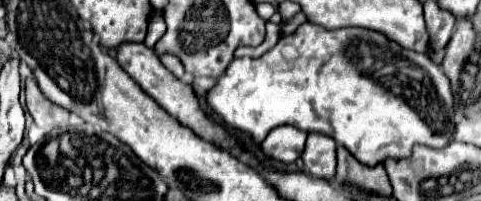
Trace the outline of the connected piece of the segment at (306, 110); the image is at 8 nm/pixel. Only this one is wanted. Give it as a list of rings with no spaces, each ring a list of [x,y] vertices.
[[[311,22],[301,24],[297,32],[281,36],[261,58],[235,58],[217,86],[207,94],[207,102],[231,128],[249,132],[255,142],[263,142],[271,128],[293,124],[305,132],[331,136],[365,166],[385,164],[385,160],[405,160],[411,156],[415,144],[441,150],[455,140],[455,104],[441,66],[425,54],[405,50],[385,40],[383,34],[363,28],[325,30]]]

